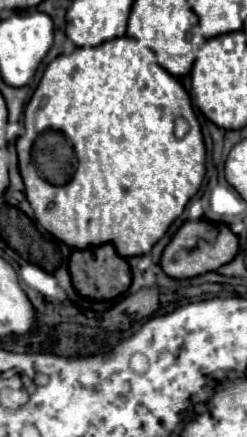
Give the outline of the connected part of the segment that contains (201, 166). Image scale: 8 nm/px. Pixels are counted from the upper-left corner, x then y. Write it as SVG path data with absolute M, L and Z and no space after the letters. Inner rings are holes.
M129 36L113 38L93 48L75 48L73 54L61 54L45 68L45 74L25 108L25 134L17 140L19 170L25 182L25 194L43 231L77 250L111 242L115 244L119 256L125 258L151 252L173 220L183 214L185 204L197 194L205 176L206 149L201 126L191 106L191 98L180 81L181 77L165 72L157 56L149 48L139 50L137 40ZM179 116L183 116L191 126L189 134L181 140L175 138L173 132Z

